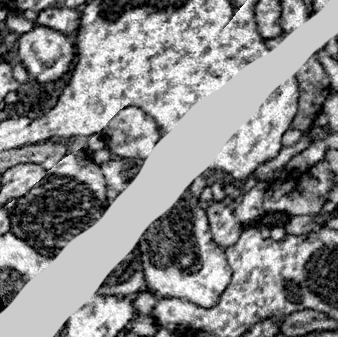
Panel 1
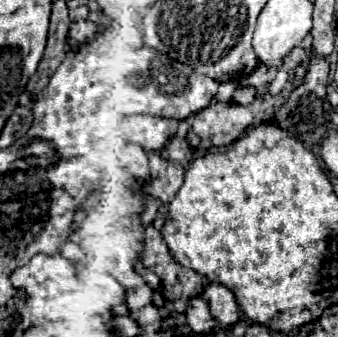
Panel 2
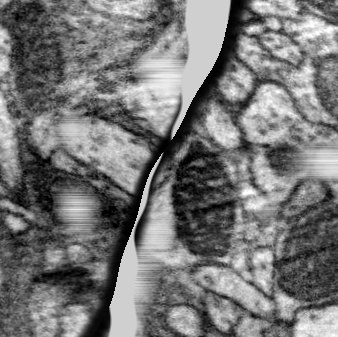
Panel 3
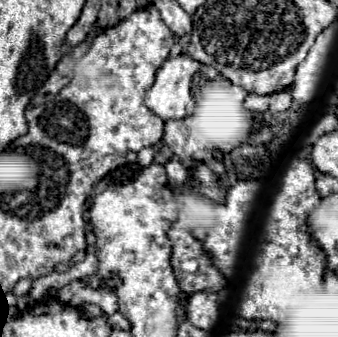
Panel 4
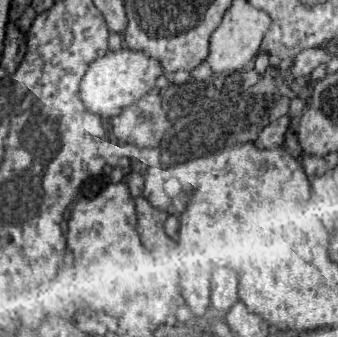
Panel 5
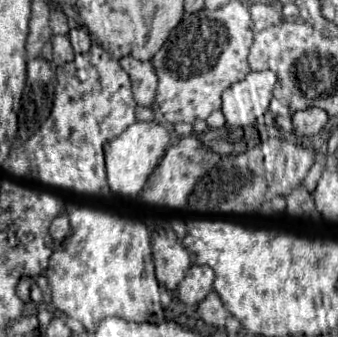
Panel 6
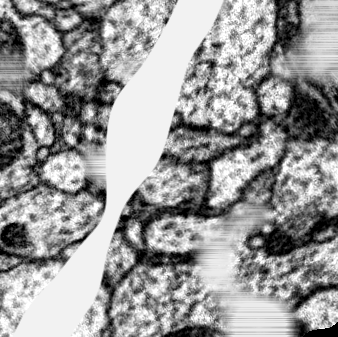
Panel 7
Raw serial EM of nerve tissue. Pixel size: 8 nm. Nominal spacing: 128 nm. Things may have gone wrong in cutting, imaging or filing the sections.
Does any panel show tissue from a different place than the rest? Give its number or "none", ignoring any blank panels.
3

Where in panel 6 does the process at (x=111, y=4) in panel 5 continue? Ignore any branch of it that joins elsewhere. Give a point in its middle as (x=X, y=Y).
(x=144, y=82)

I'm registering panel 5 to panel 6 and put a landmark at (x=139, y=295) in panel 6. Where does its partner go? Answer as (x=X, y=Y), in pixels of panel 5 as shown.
(x=163, y=292)

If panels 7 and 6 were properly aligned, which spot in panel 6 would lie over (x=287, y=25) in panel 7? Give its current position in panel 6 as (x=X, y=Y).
(x=237, y=330)

